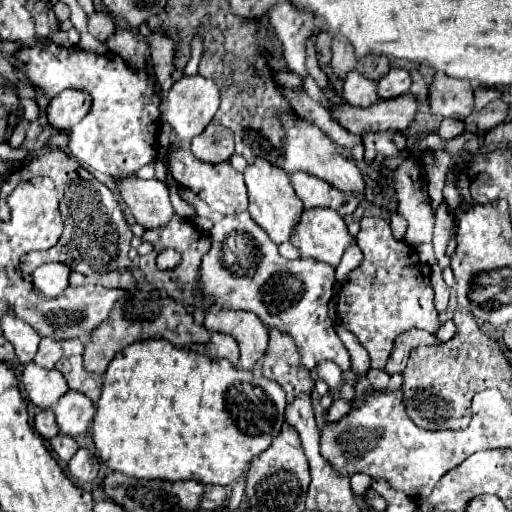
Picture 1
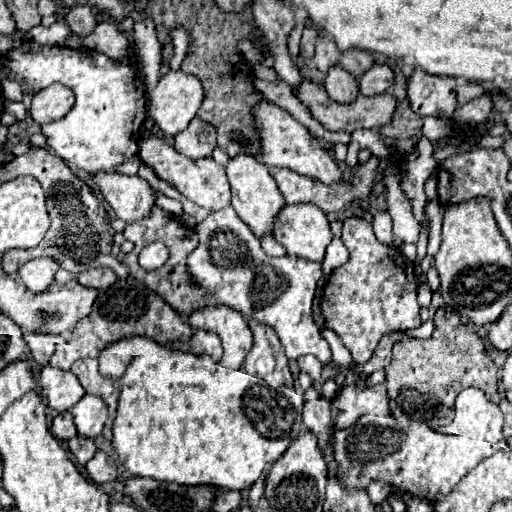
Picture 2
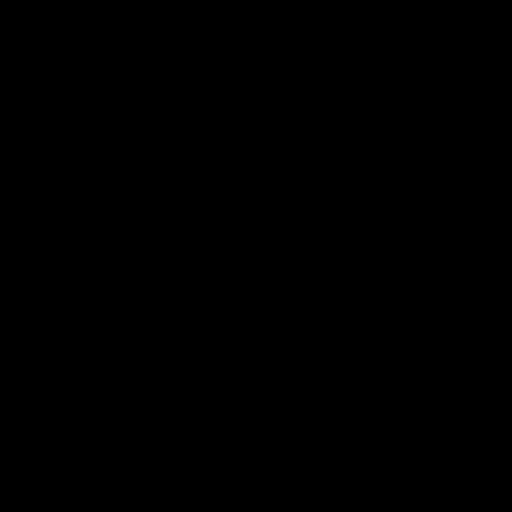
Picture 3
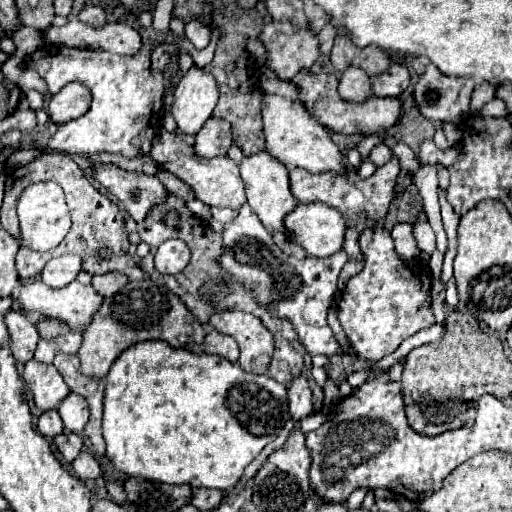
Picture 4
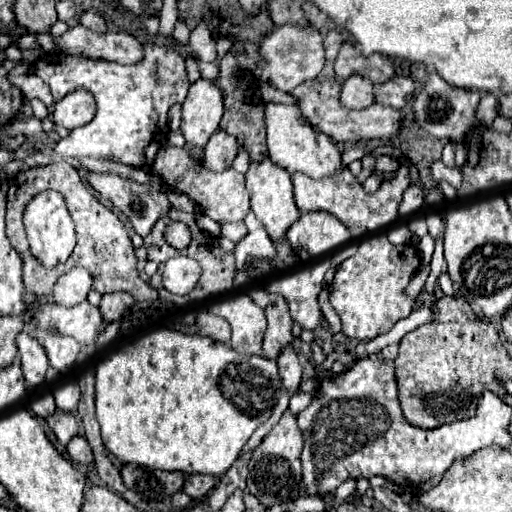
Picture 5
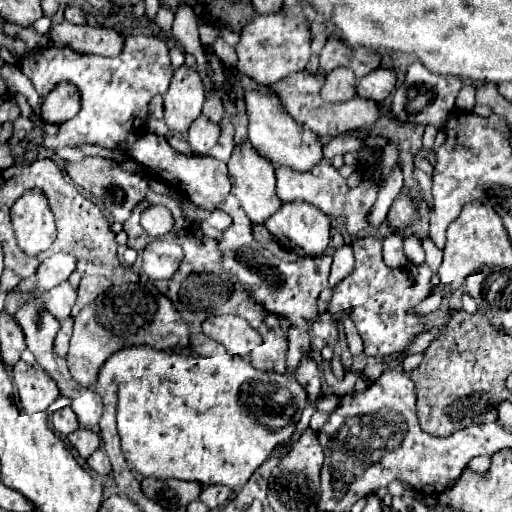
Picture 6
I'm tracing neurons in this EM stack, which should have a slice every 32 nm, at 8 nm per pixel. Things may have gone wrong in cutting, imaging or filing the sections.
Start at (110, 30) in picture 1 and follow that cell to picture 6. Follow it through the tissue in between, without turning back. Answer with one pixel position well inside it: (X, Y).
(74, 14)

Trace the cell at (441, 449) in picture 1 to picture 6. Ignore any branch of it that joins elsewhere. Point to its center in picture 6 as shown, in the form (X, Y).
(374, 438)

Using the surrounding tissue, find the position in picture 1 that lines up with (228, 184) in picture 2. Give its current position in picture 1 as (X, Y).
(245, 187)

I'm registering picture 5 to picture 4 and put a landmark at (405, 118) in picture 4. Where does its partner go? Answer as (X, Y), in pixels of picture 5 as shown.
(411, 131)

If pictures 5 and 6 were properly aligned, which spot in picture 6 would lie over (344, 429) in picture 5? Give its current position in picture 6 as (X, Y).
(363, 443)

